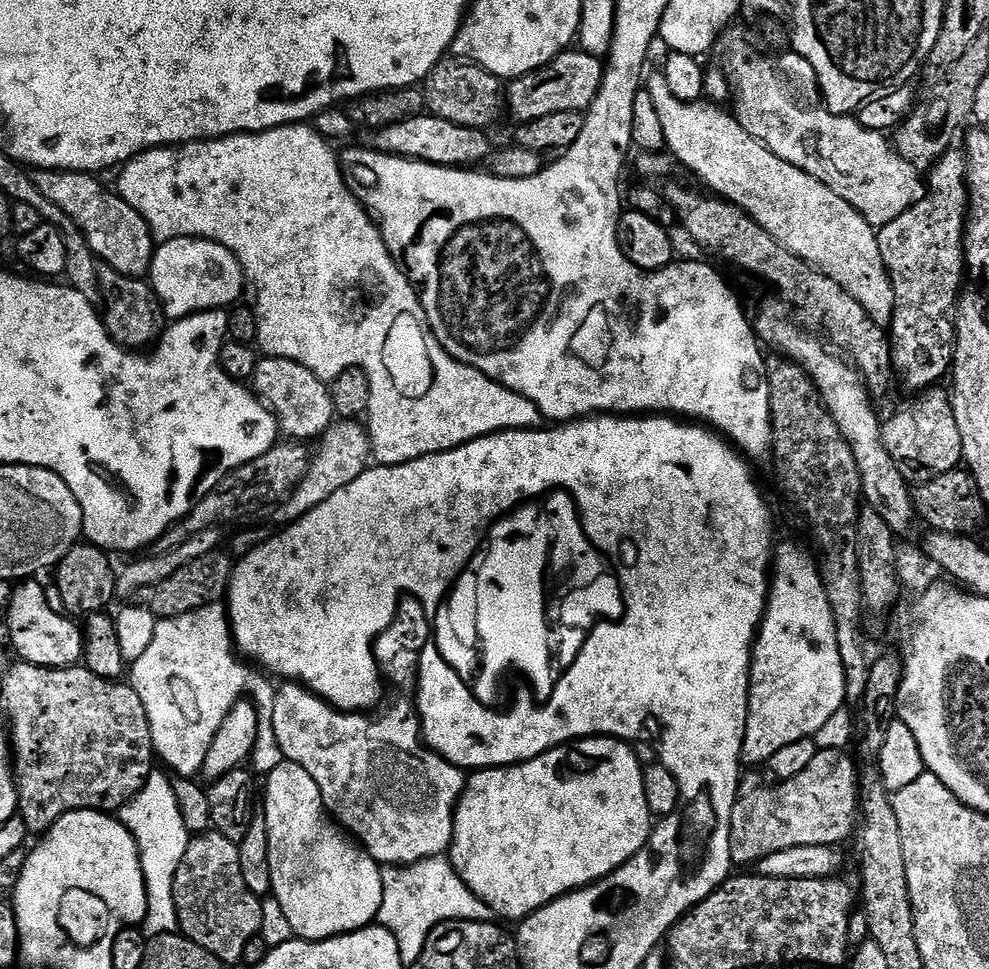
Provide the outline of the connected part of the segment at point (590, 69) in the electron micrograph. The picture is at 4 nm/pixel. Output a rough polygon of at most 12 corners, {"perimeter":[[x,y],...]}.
{"perimeter":[[565,50],[506,88],[516,122],[587,113],[605,61]]}

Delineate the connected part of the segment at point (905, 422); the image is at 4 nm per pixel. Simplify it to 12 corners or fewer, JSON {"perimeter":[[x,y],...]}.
{"perimeter":[[940,390],[884,424],[878,439],[909,473],[964,464],[951,399]]}

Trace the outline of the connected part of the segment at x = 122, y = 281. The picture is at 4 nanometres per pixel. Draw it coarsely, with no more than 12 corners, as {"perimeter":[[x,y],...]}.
{"perimeter":[[98,263],[112,341],[151,349],[166,327],[151,283]]}

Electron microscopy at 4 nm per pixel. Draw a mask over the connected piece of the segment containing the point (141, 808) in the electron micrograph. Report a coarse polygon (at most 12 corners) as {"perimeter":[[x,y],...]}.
{"perimeter":[[169,773],[118,813],[148,891],[142,931],[179,929],[174,878],[190,839]]}

